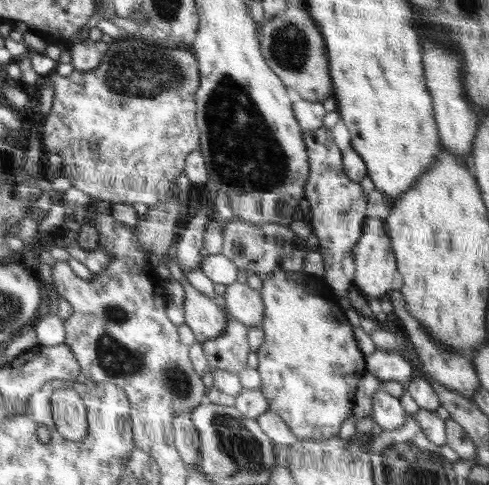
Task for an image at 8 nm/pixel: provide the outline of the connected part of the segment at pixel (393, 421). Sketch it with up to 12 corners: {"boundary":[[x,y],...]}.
{"boundary":[[383,383],[372,395],[372,420],[400,428],[407,412]]}

